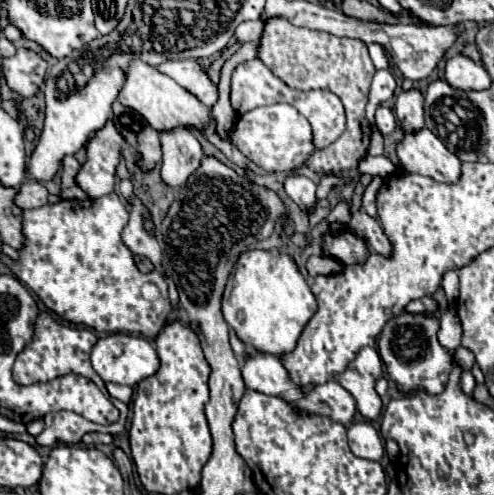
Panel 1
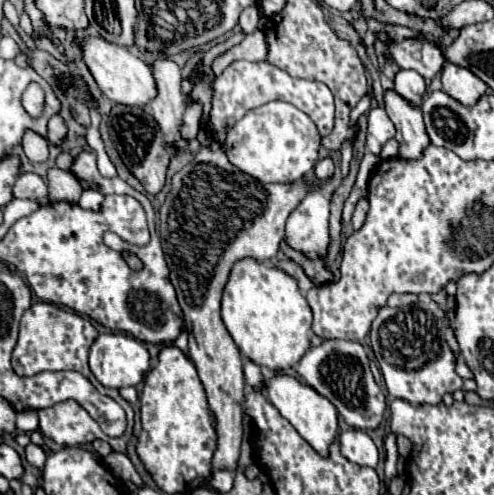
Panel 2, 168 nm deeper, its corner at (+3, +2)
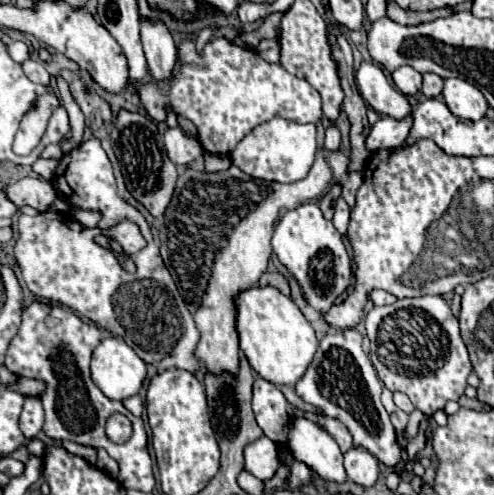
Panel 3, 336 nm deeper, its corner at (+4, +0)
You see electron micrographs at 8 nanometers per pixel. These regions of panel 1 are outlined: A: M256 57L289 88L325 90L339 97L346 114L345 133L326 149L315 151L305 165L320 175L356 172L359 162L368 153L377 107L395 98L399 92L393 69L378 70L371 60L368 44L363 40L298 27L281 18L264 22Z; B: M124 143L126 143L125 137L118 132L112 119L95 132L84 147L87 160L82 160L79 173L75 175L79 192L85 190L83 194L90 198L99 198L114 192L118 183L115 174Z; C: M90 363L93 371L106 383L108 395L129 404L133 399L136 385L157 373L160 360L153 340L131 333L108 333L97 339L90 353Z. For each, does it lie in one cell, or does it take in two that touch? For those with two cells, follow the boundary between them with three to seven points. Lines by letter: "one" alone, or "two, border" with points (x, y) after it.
A: two, border (379, 70), (372, 77), (365, 104), (366, 120), (372, 128)
B: one
C: two, border (106, 383), (109, 381), (130, 385), (134, 388)

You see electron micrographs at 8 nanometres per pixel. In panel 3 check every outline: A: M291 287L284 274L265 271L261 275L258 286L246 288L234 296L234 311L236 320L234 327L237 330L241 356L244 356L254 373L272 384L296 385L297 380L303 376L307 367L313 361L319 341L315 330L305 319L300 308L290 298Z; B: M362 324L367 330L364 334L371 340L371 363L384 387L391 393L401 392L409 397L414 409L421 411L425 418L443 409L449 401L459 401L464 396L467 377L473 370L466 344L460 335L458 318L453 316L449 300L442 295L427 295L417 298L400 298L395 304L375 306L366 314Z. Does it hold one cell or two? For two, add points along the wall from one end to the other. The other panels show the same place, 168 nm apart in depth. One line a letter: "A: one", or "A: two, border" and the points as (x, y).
A: two, border (258, 285), (269, 283), (289, 295)
B: one

